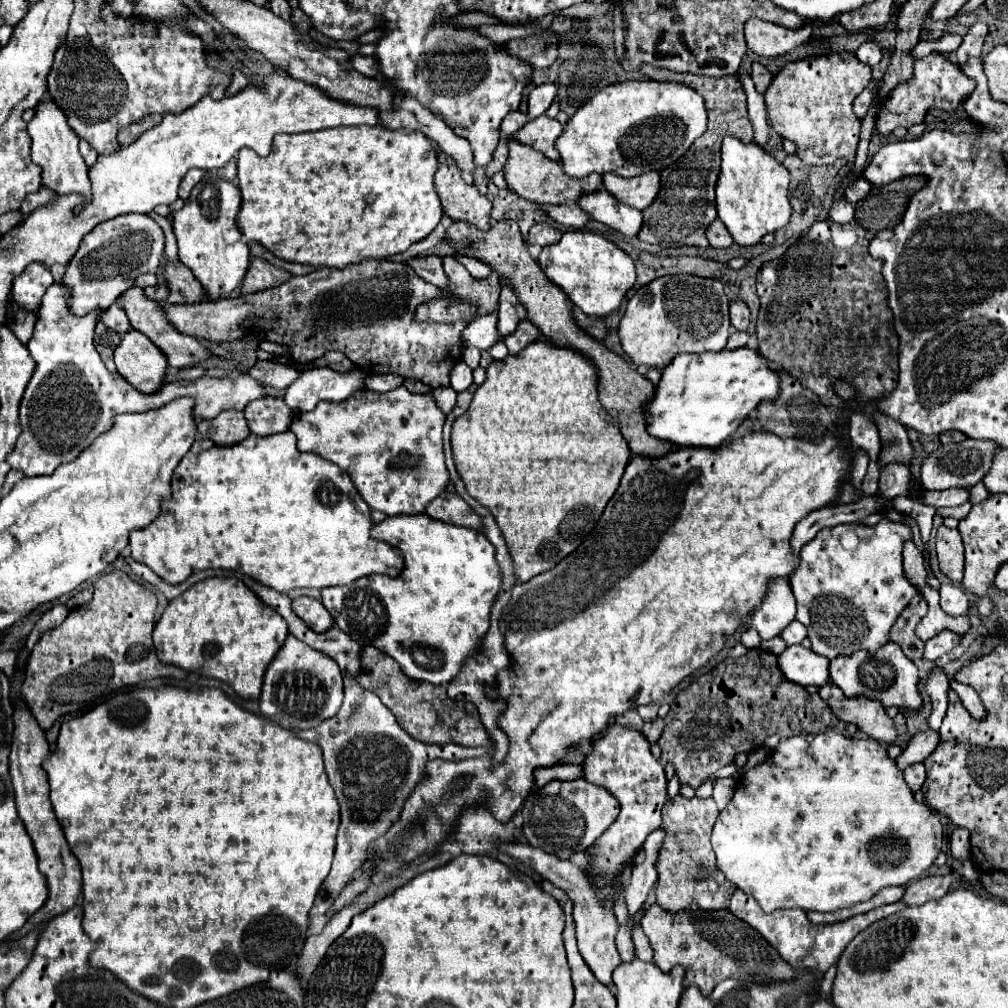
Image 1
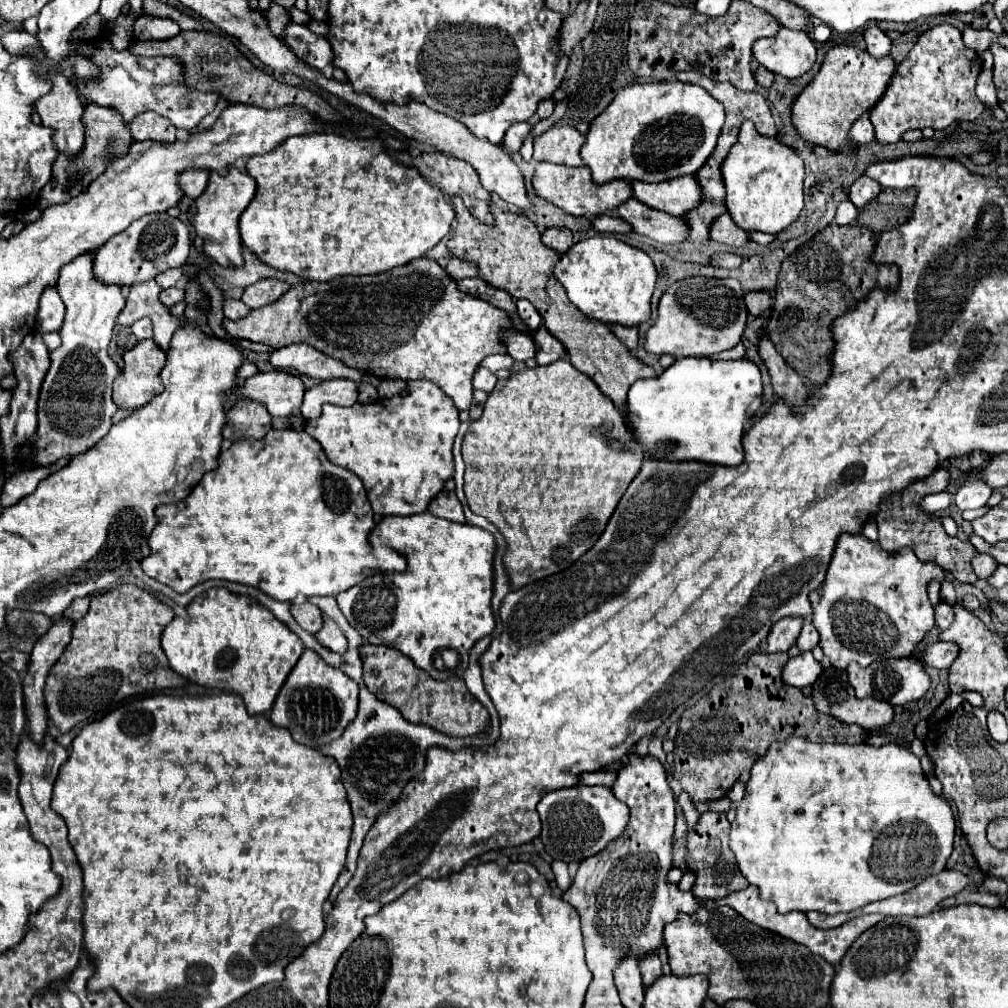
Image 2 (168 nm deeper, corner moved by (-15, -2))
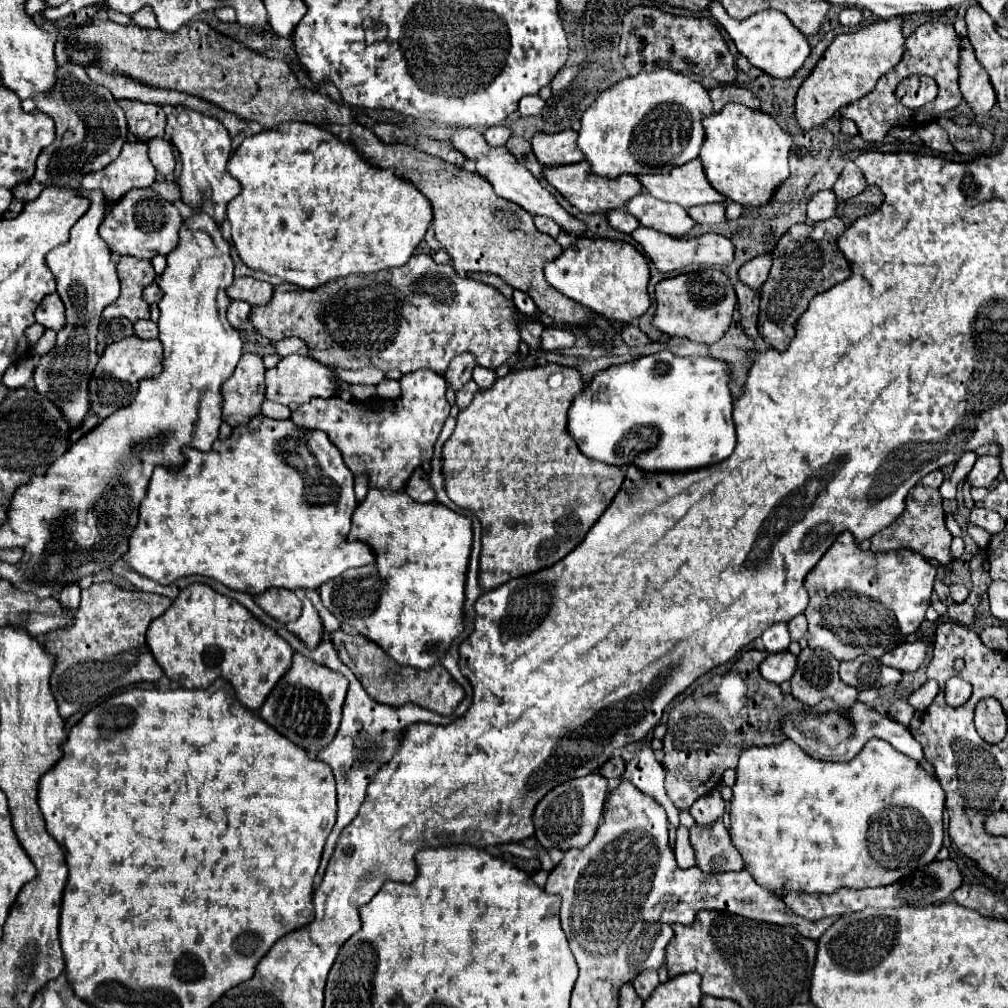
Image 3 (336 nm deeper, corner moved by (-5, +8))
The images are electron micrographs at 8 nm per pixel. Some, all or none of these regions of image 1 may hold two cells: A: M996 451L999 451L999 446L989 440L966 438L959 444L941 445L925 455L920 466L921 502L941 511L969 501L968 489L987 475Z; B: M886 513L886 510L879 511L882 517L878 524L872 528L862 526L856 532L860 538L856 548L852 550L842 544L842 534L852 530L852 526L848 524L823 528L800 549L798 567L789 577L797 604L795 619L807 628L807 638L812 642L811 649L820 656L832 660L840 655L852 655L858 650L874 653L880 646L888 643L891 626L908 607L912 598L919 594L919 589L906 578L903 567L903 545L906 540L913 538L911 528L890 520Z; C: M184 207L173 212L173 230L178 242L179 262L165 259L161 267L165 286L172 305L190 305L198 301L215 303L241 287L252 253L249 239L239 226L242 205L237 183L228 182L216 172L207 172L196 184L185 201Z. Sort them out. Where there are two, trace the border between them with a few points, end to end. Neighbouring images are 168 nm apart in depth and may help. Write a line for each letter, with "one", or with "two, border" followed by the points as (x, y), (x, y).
A: two, border (967, 489), (954, 486), (945, 489), (922, 490)
B: one
C: two, border (179, 262), (181, 261), (190, 270), (191, 274), (201, 285), (202, 297), (204, 299)

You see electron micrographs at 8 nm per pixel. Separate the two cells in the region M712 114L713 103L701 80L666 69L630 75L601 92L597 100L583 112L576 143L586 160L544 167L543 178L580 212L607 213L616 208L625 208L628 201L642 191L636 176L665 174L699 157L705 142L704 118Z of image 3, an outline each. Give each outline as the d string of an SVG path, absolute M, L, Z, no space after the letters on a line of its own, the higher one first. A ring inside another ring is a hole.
M662 69L641 72L629 76L600 93L599 97L583 112L577 146L585 155L591 171L606 178L622 175L665 174L697 159L704 147L704 118L714 114L713 103L701 80L690 78L680 72Z
M586 160L561 166L544 167L543 178L551 184L570 206L584 213L607 213L616 208L625 208L628 201L639 195L642 191L641 184L633 175L622 175L616 178L606 178L591 171L590 164Z

